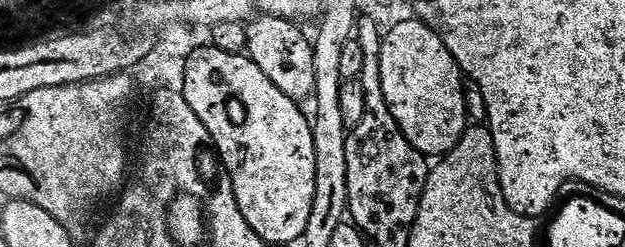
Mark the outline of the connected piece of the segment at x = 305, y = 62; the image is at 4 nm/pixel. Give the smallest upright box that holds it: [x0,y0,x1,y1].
[247,16,316,110]

